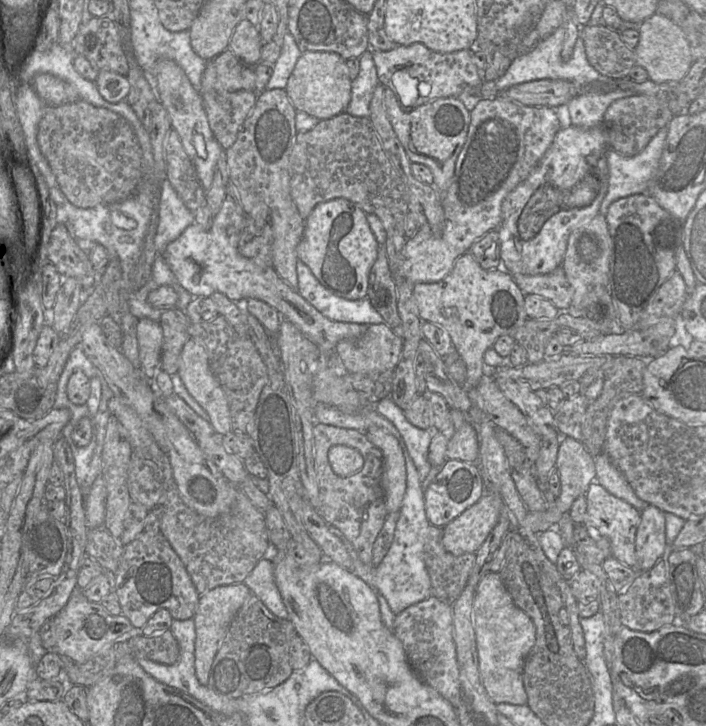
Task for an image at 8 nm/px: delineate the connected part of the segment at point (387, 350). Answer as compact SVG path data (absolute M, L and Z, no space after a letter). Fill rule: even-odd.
M386 323L372 324L357 339L341 340L335 352L348 373L382 373L394 370L403 349L403 339Z

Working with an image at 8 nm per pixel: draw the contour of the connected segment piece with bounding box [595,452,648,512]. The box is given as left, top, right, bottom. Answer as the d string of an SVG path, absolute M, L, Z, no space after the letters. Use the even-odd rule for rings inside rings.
M602 452L595 457L595 472L597 483L603 486L610 494L629 503L639 512L648 505L638 498L624 475L612 464L607 454Z

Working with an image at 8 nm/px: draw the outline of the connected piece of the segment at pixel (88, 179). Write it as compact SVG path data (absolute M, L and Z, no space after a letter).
M85 100L46 105L38 123L36 140L68 201L80 208L93 208L132 196L143 179L142 149L132 123L123 115Z

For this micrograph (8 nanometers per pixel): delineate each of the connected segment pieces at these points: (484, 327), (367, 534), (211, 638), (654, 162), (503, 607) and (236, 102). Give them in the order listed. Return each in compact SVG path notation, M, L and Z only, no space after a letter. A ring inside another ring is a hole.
M471 252L462 254L452 271L435 283L413 285L414 298L420 318L440 325L449 333L453 348L462 358L467 370L466 390L474 389L487 368L483 356L498 337L513 337L528 319L524 308L525 294L508 271L499 267L484 270Z
M323 423L313 426L314 462L319 487L319 513L337 528L356 550L361 562L372 565L373 544L388 514L382 487L383 456L381 451L366 437L366 432L339 428ZM344 445L356 449L363 457L363 467L356 474L340 477L334 473L328 459L332 446Z
M235 583L216 587L200 596L198 607L193 617L196 631L194 650L195 675L200 684L208 685L212 663L223 642L229 624L251 595L252 592L245 583Z
M663 127L637 155L627 157L612 148L606 150L609 171L609 186L599 213L606 216L612 202L633 194L647 193L648 186L656 174L668 127Z
M488 572L480 579L473 603L473 625L479 671L489 698L495 704L527 704L523 670L525 658L535 643L535 626L515 605L499 573Z
M202 88L199 92L215 139L223 150L229 149L254 108L258 93L255 90L217 93Z

